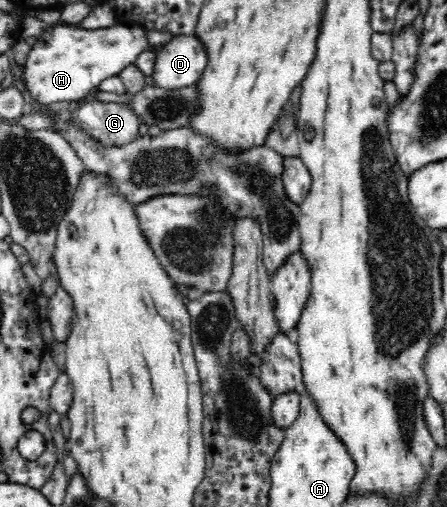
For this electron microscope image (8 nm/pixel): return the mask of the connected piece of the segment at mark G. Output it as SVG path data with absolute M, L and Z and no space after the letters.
M91 97L72 106L89 136L107 146L123 145L138 136L139 116L128 102L109 103Z

